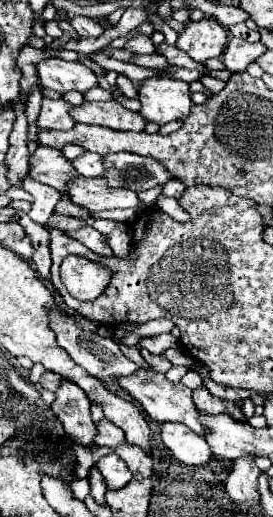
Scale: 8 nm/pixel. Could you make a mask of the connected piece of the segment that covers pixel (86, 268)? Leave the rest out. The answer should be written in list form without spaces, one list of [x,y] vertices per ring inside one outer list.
[[[67,255],[61,263],[61,279],[71,293],[103,293],[107,269],[81,255]]]

